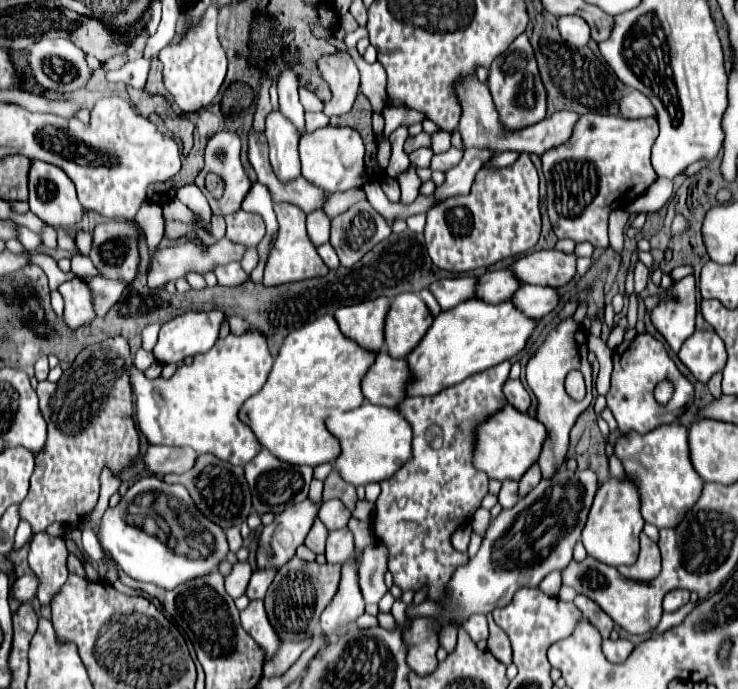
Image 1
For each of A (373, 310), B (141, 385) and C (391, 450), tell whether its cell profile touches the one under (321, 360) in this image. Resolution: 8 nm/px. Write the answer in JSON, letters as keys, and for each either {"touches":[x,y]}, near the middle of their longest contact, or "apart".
{"A":{"touches":[351,338]},"B":{"touches":[247,399]},"C":{"touches":[333,434]}}

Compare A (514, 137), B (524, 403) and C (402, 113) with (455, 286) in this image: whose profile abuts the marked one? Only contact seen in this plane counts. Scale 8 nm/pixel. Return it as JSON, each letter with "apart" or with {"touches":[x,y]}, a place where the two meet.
{"A":"apart","B":"apart","C":"apart"}

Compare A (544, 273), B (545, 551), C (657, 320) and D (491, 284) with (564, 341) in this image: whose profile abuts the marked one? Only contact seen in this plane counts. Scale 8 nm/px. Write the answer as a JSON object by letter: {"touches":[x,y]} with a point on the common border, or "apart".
{"A":"apart","B":{"touches":[554,474]},"C":"apart","D":"apart"}

